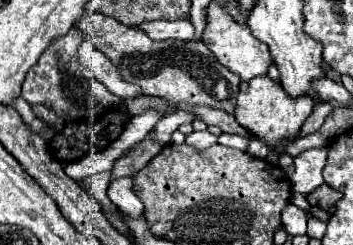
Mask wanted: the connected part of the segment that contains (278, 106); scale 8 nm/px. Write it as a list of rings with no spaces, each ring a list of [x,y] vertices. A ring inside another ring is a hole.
[[[260,75],[256,79],[248,79],[248,81],[240,83],[238,105],[236,105],[234,117],[254,137],[262,139],[268,147],[272,147],[278,141],[298,135],[298,129],[310,117],[312,109],[314,109],[314,99],[310,95],[300,95],[294,99],[284,91],[282,83],[270,79],[268,75]]]

